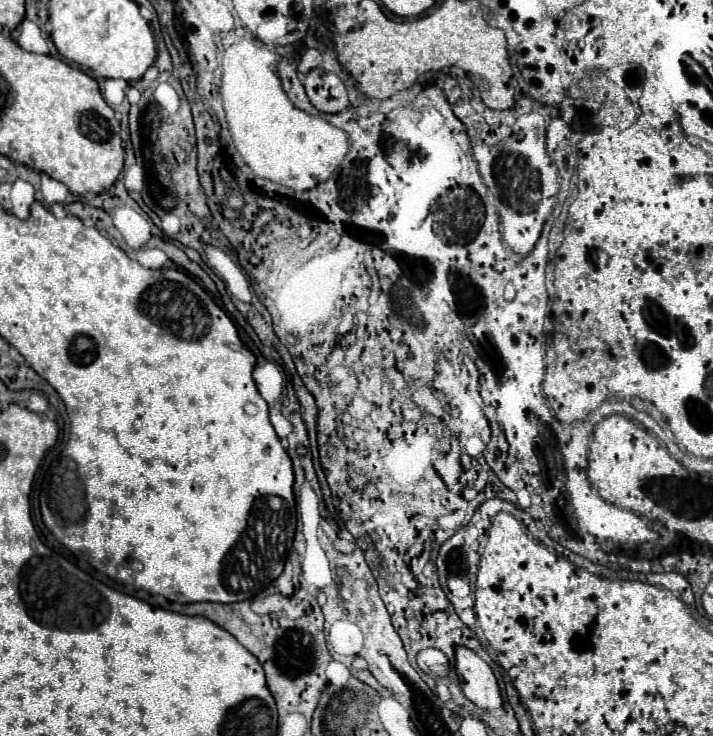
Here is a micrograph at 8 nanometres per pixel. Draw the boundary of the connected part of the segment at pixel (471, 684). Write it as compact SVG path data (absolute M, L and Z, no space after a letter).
M458 644L454 646L454 668L460 676L460 688L468 700L492 714L502 712L500 690L488 662L484 662L474 650Z

